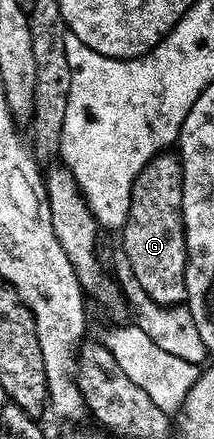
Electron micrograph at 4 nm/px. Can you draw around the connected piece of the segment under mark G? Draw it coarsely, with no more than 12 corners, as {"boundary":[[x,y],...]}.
{"boundary":[[162,152],[133,185],[120,248],[151,300],[185,302],[183,176]]}

